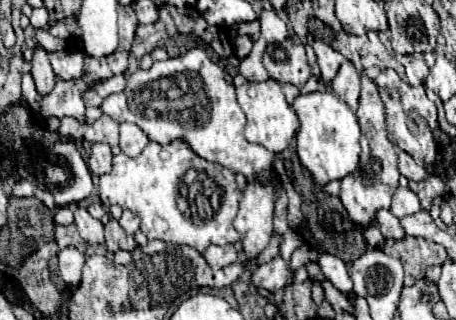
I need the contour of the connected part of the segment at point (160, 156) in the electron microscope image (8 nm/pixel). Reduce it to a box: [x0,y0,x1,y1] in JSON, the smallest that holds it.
[99,141,241,251]

